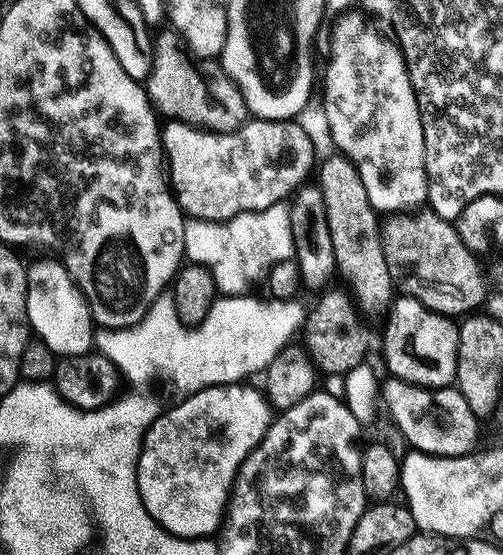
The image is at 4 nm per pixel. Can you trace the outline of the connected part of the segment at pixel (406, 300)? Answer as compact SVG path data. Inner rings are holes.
M397 296L393 300L388 320L390 325L386 329L386 341L384 343L384 361L393 378L398 381L406 381L409 385L421 385L424 389L446 389L456 380L456 368L458 367L458 331L459 324L451 317L445 317L442 313L430 311L418 299L413 297Z

